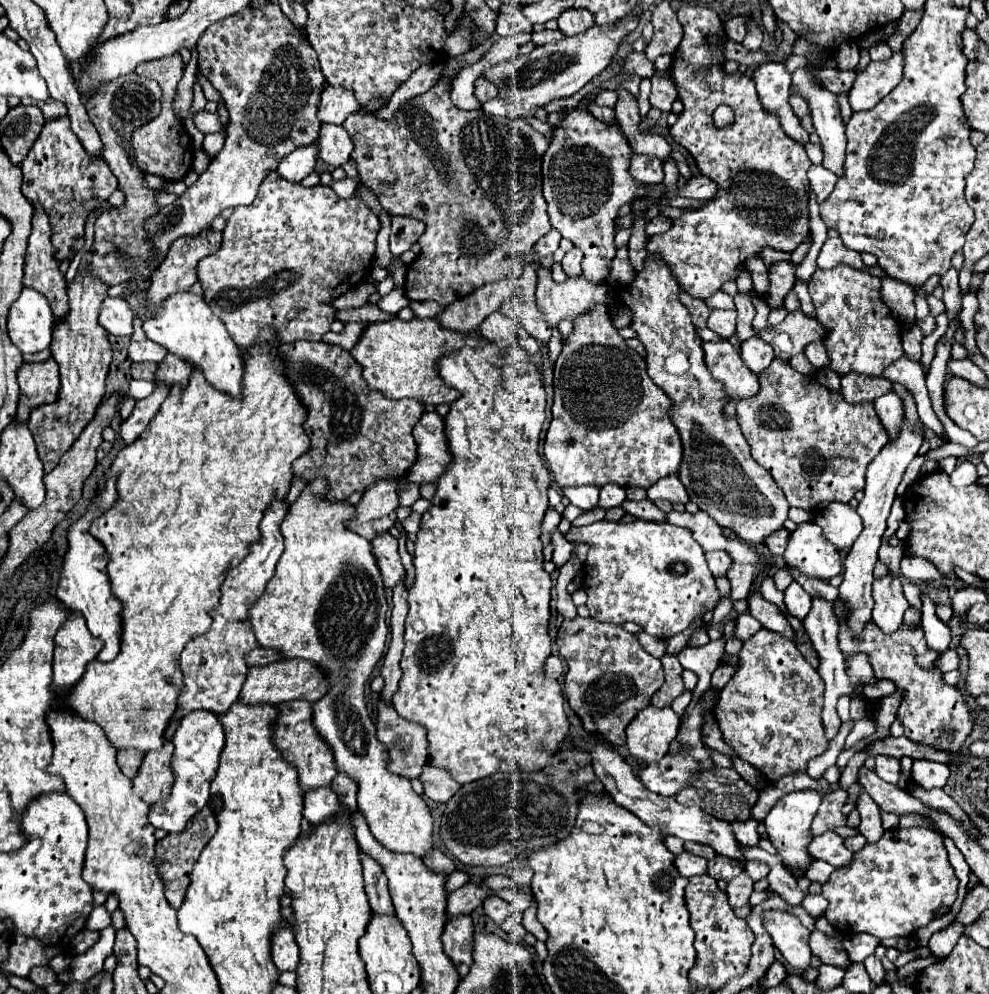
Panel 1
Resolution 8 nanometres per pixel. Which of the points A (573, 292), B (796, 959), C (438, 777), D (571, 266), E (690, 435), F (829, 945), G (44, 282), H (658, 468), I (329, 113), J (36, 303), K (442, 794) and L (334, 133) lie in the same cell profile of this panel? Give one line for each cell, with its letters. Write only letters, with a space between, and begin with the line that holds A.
A
B
C K
D
E
F
G
H
I
J
L

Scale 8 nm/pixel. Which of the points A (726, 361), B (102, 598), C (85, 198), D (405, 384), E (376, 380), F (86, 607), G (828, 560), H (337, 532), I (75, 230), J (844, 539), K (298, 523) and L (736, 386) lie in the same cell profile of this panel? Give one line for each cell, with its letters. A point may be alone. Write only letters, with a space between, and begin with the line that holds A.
A L
B F
C I
D E
G
H K
J

